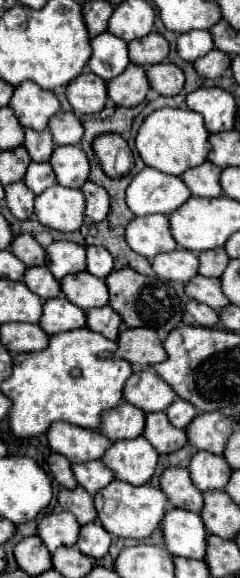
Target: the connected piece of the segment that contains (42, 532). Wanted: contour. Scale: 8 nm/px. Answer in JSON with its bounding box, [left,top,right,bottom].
[39,512,79,552]

